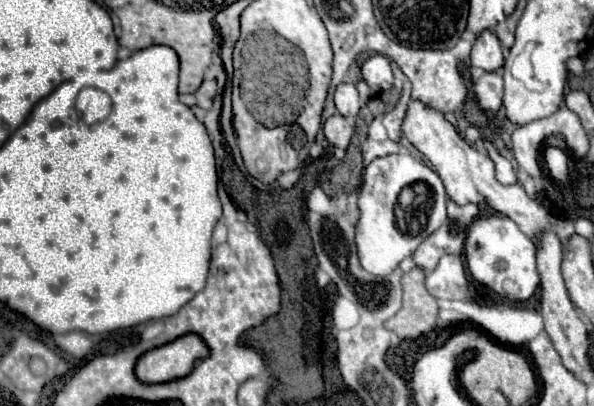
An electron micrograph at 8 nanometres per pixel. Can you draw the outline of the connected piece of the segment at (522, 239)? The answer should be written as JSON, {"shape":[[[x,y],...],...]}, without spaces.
{"shape":[[[506,216],[476,218],[468,230],[464,252],[466,252],[466,266],[472,272],[472,276],[508,300],[524,302],[538,288],[540,278],[536,272],[534,242]]]}

